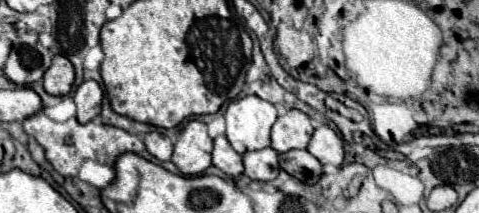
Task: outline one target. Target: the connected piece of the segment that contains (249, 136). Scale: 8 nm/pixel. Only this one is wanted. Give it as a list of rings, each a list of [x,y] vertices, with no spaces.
[[[247,95],[229,103],[225,119],[227,139],[231,147],[243,155],[245,151],[269,147],[269,131],[277,119],[277,111],[269,101]]]

